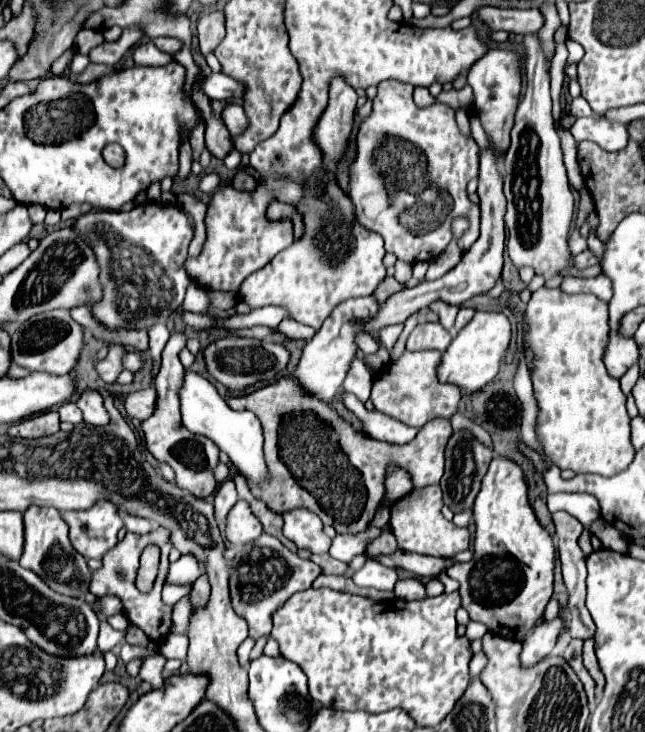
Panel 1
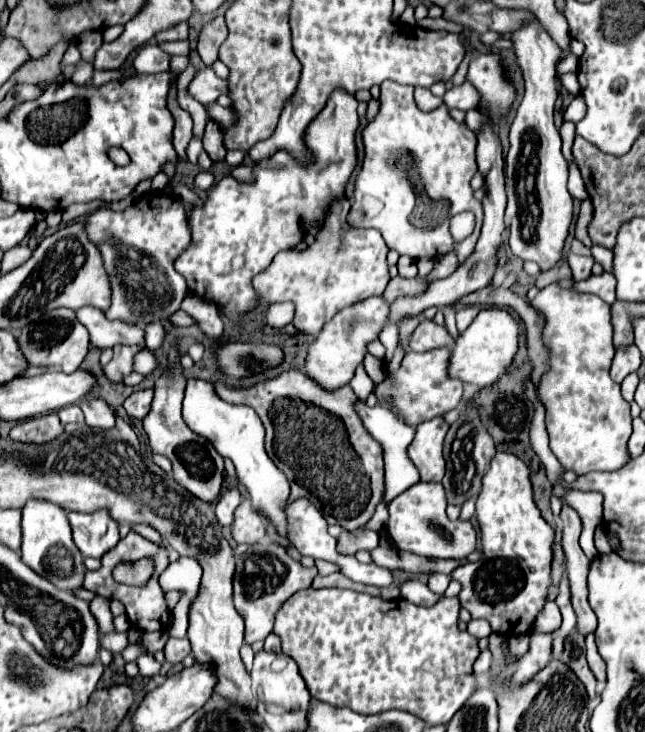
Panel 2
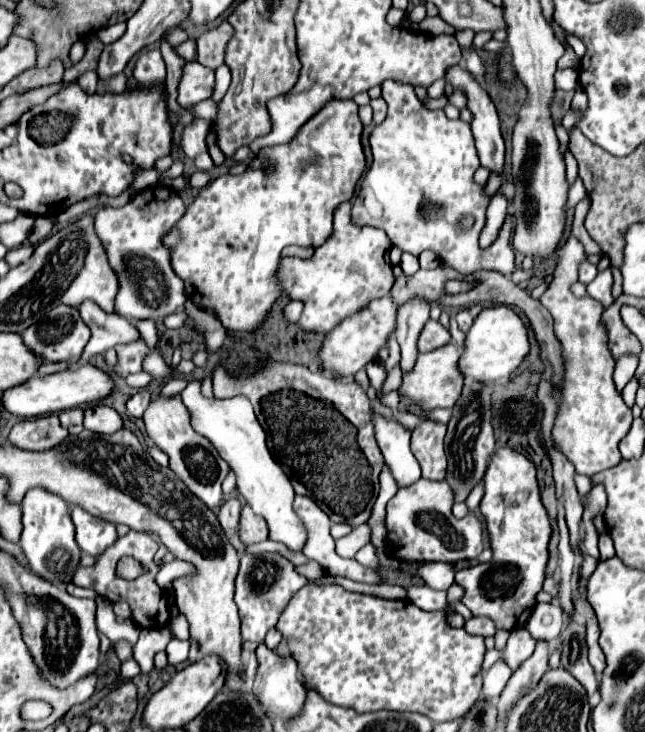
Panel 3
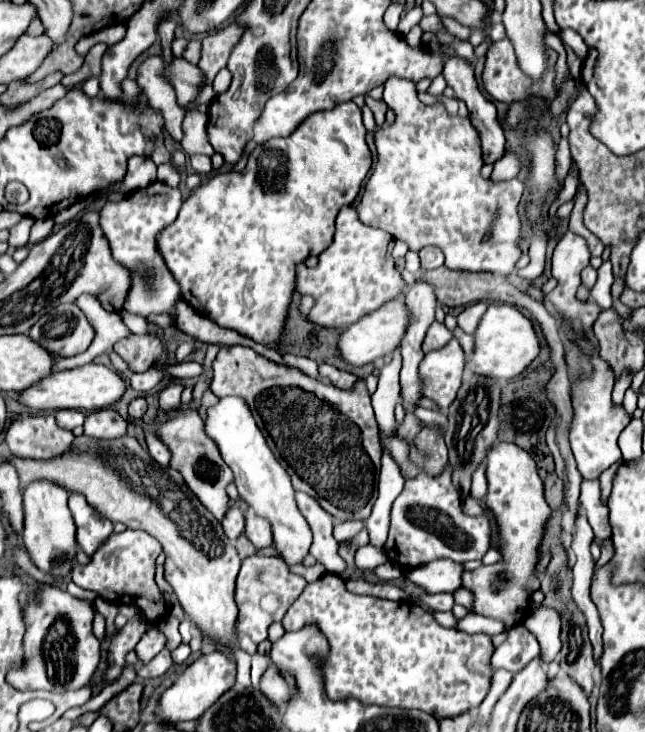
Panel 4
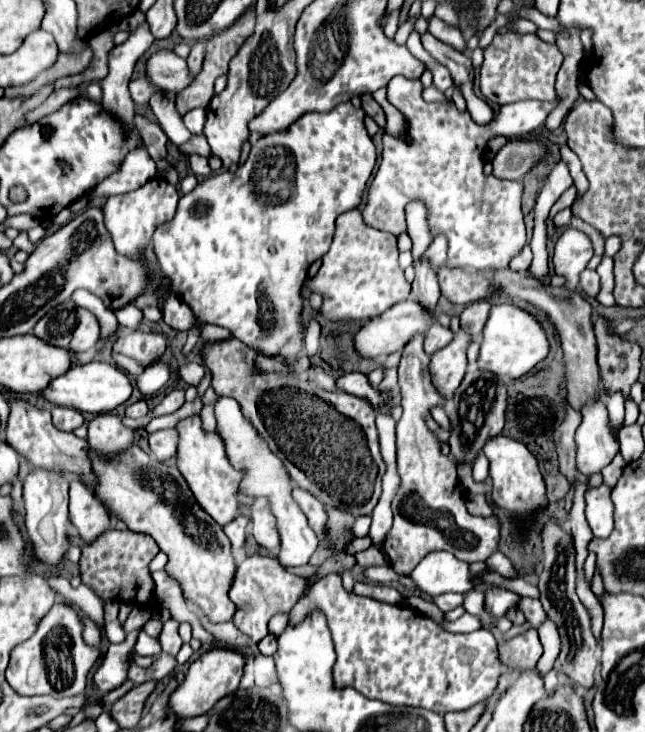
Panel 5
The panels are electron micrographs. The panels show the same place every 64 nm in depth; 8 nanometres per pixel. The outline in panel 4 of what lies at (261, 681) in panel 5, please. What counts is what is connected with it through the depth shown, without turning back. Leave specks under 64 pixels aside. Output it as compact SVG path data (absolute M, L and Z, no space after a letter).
M254 654L252 656L252 686L260 686L260 678L264 676L264 672L270 666L270 658L262 656L262 654Z

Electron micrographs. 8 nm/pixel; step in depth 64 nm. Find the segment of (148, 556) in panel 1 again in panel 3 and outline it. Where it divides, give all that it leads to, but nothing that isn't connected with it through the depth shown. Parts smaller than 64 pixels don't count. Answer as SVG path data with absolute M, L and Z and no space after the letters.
M124 558L120 564L118 564L118 574L132 580L136 576L140 576L140 564L136 564L132 558Z

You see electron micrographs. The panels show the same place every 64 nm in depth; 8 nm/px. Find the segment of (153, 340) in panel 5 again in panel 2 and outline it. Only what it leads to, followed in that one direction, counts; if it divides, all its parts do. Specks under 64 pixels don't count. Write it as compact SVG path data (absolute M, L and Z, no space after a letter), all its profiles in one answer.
M114 346L114 358L104 366L104 374L112 382L122 382L130 372L134 372L134 356L144 350L144 346Z

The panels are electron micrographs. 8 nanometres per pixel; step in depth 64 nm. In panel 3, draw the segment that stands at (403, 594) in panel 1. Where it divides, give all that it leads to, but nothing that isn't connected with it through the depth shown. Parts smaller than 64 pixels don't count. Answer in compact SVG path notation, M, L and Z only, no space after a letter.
M428 586L408 588L408 600L422 610L446 610L448 608L446 592L436 592Z

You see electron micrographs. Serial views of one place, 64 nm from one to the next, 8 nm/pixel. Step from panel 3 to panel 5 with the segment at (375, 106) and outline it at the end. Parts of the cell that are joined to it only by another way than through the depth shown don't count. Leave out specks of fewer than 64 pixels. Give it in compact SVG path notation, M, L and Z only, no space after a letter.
M362 94L360 100L362 100L362 110L366 112L366 116L370 116L378 126L384 128L386 126L386 114L384 114L382 106L374 100L374 96L372 94Z

